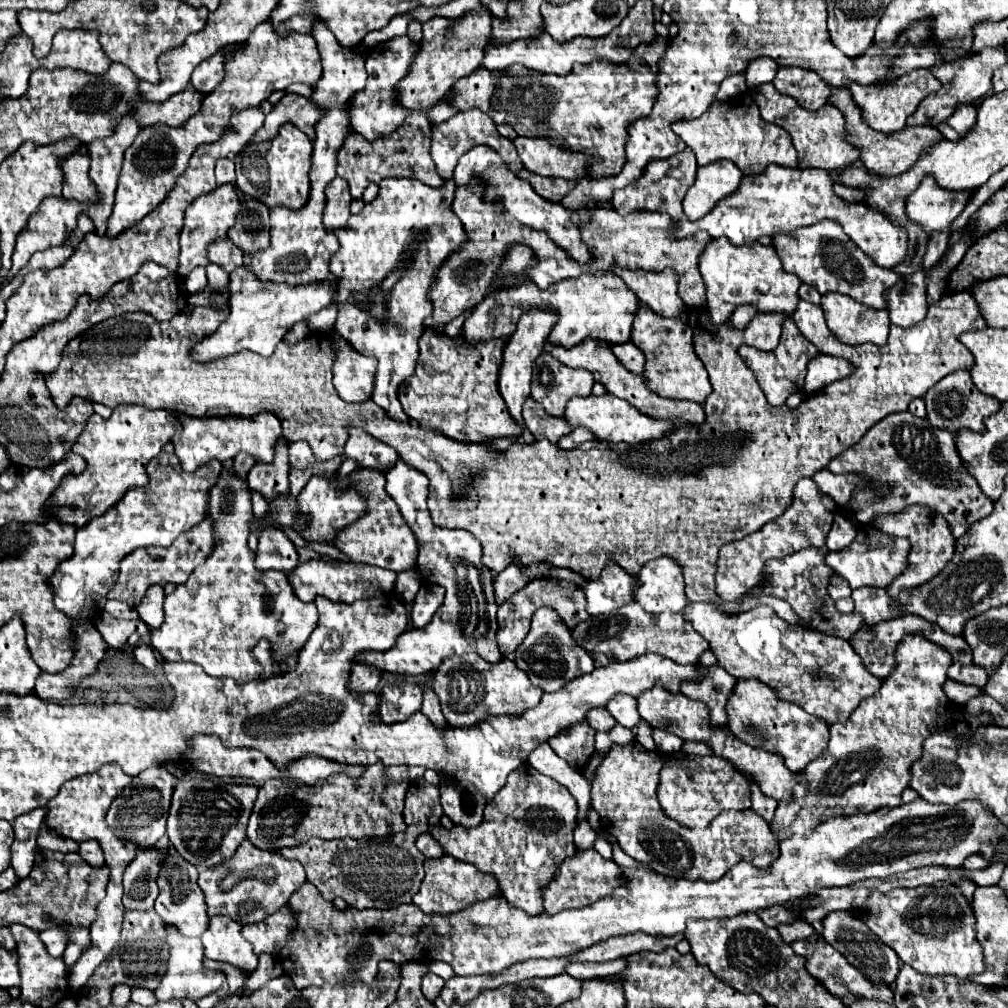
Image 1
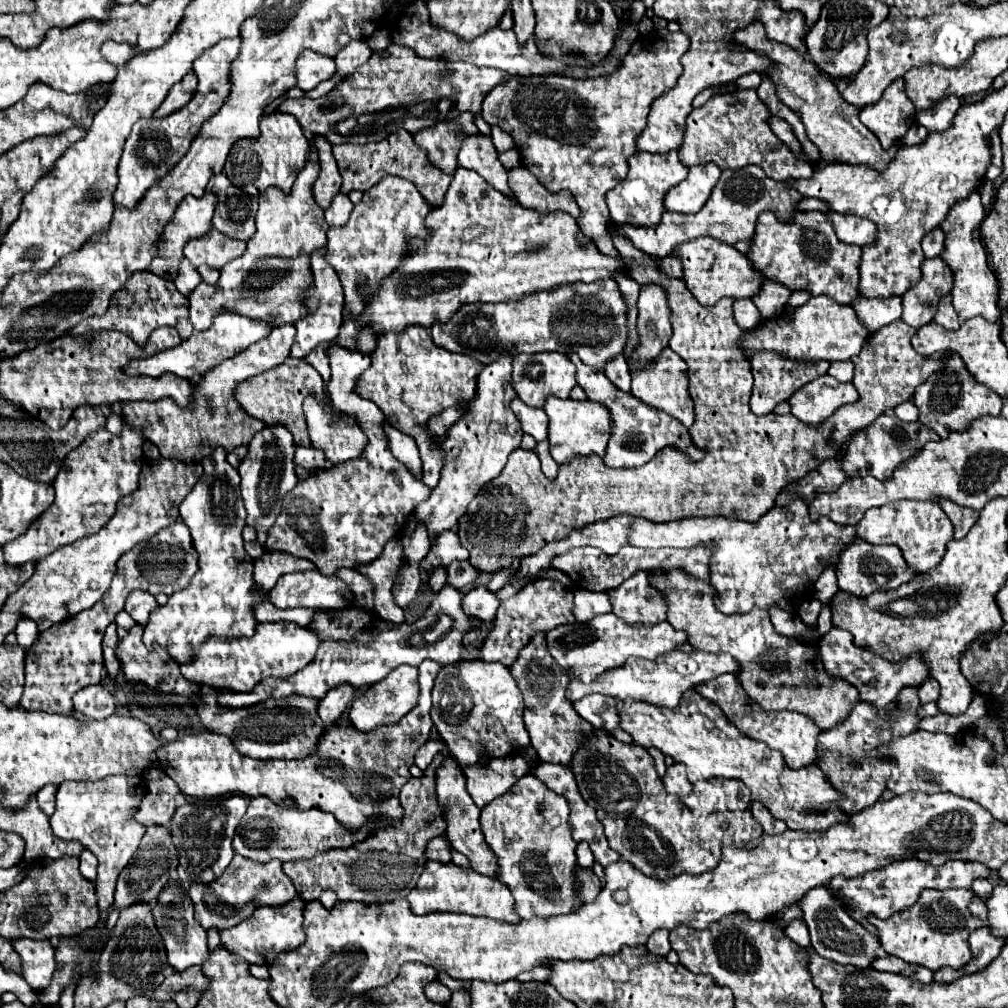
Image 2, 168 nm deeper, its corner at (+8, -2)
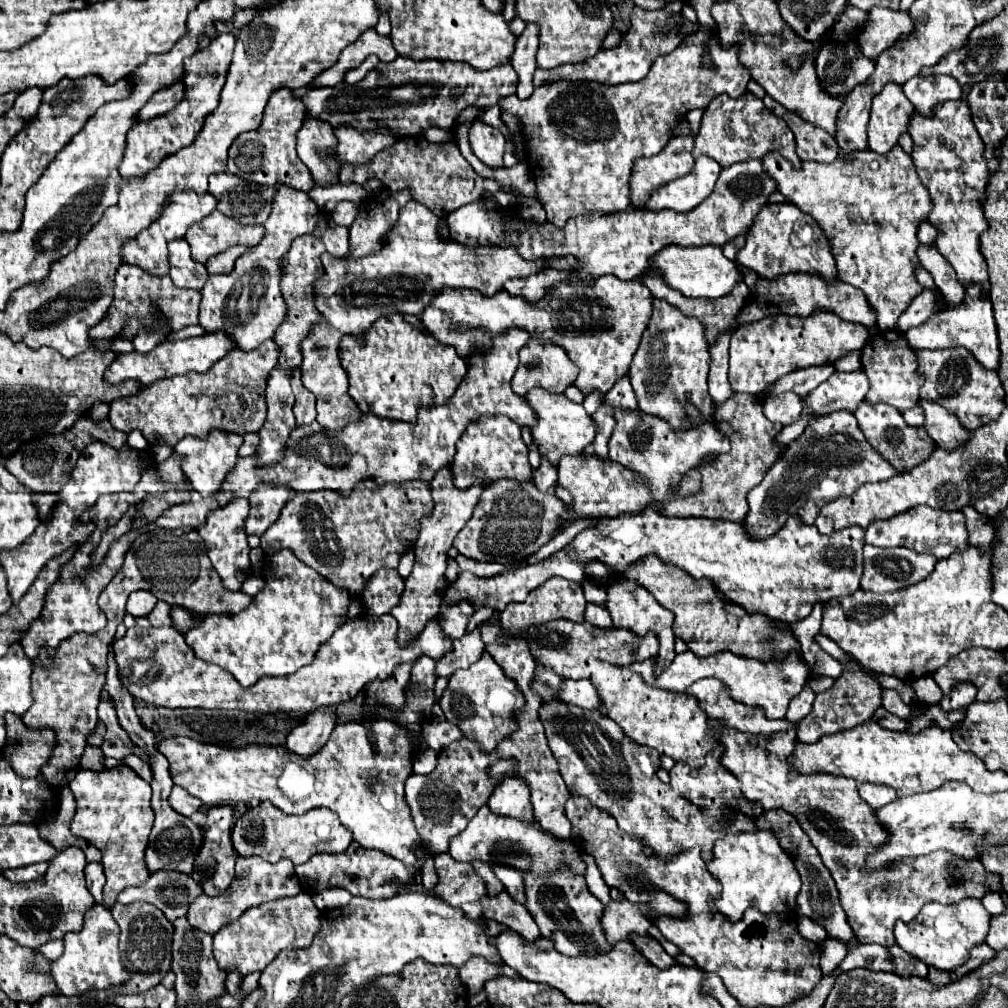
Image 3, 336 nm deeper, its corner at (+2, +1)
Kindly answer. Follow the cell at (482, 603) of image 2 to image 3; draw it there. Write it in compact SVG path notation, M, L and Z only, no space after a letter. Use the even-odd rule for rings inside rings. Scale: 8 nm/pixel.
M458 602L458 604L450 606L444 614L440 614L438 624L450 640L456 640L456 638L464 636L466 624L472 614L474 614L474 608L470 606L470 602Z

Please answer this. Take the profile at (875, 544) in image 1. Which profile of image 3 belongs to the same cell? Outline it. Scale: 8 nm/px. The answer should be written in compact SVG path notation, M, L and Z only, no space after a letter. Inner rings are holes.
M864 546L864 576L862 576L862 590L870 592L896 592L904 590L912 584L918 584L926 576L932 574L938 558L932 554L920 554L910 548L876 548L876 546Z

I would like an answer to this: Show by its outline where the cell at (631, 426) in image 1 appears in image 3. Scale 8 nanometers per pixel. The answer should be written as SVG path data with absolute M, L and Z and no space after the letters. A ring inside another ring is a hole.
M542 388L530 390L524 396L524 400L534 410L538 420L534 426L530 426L532 440L536 442L540 456L548 458L552 464L558 464L558 460L566 454L576 456L594 440L594 434L596 434L594 420L590 418L590 414L584 410L582 404L574 404L564 394L550 394L548 390L542 390Z

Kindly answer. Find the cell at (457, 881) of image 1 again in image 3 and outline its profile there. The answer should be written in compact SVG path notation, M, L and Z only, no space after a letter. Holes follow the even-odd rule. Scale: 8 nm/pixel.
M450 854L434 856L440 884L434 888L434 896L450 902L450 906L462 906L476 902L478 896L486 894L486 882L472 870L470 864L456 862Z

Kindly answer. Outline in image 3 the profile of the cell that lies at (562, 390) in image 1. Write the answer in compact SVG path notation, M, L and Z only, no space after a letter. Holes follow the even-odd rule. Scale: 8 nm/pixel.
M530 338L530 342L520 350L520 364L512 378L512 390L524 396L532 388L544 388L554 394L562 394L566 386L572 384L578 368L566 358L566 352L540 338Z

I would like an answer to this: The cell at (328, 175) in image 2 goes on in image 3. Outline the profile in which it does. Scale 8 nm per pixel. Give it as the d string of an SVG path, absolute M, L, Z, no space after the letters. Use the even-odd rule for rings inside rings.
M308 114L298 132L298 156L320 186L338 182L338 166L334 166L334 158L328 156L328 148L334 148L334 128Z

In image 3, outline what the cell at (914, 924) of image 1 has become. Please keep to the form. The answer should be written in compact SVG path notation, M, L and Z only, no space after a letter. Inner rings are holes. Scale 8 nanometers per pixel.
M970 898L954 904L954 906L938 906L938 904L926 904L924 910L908 924L896 922L894 936L896 944L914 954L916 958L922 958L928 966L934 966L938 970L954 970L962 966L968 958L970 948L984 942L990 928L990 914L982 906L982 902L974 902Z

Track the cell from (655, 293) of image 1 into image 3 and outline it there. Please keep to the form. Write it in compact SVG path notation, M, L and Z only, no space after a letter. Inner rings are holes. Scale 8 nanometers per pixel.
M654 300L650 326L642 334L642 342L630 366L628 376L638 398L638 408L642 410L642 414L666 420L672 430L702 424L700 420L694 420L686 412L684 402L696 406L696 410L706 422L712 422L714 416L714 402L708 394L706 384L710 352L704 330L706 326L698 318L684 316L678 308L670 306L666 300Z

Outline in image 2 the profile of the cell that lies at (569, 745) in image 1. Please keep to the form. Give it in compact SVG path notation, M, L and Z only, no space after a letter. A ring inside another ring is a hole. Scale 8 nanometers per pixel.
M538 631L536 635L532 635L532 639L520 649L518 659L514 661L514 665L510 665L510 673L524 695L524 723L538 757L546 763L570 765L576 751L584 747L588 737L592 737L594 727L588 725L588 721L584 721L574 711L564 695L570 681L570 669L558 665L550 655L546 631Z

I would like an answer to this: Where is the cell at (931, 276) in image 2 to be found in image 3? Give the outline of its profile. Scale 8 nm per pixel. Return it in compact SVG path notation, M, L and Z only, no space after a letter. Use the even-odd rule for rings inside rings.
M924 290L918 298L914 298L914 302L902 312L896 330L906 332L912 326L918 326L922 322L926 322L930 316L934 314L934 294L930 294L928 290Z

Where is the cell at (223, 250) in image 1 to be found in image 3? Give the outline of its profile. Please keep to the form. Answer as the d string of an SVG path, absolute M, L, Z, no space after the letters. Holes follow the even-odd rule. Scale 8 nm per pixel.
M214 210L202 222L196 222L186 232L186 242L192 246L194 262L204 264L210 256L228 250L230 246L256 246L264 236L262 226L244 226L234 218L224 216L220 210Z

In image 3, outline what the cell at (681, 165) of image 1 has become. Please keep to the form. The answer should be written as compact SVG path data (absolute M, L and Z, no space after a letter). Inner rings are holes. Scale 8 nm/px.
M678 134L666 144L666 148L660 154L652 158L640 158L640 162L634 164L630 176L632 208L644 210L646 198L652 190L662 186L664 182L672 182L676 178L686 176L694 168L692 148L694 136Z

